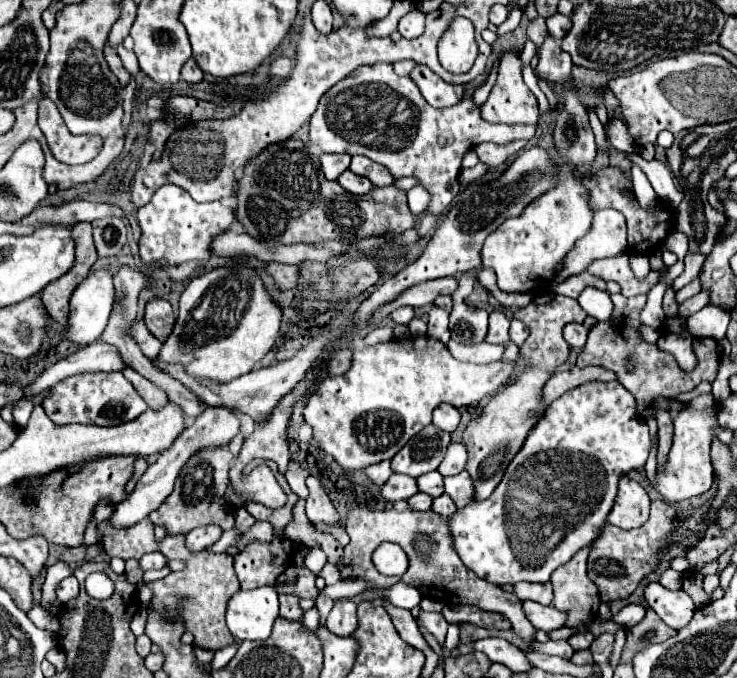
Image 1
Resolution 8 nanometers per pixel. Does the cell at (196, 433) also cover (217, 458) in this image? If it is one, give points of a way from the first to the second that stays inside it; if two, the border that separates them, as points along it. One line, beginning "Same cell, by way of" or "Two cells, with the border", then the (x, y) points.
Two cells, with the border (156, 509), (170, 496), (171, 490), (173, 490), (184, 465), (192, 457), (195, 457), (196, 453), (202, 452), (204, 449), (227, 446)

